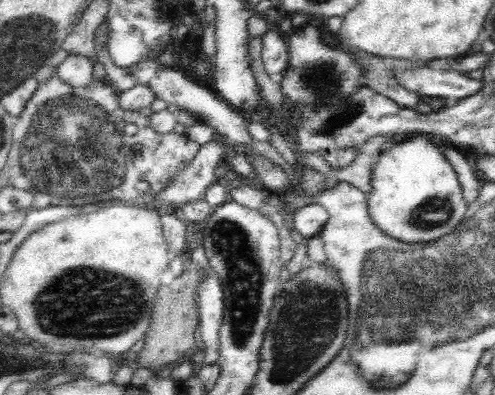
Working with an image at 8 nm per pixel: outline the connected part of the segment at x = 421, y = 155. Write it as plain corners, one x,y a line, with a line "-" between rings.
429,135
390,143
372,166
366,211
372,225
402,243
432,241
451,232
467,211
458,174

